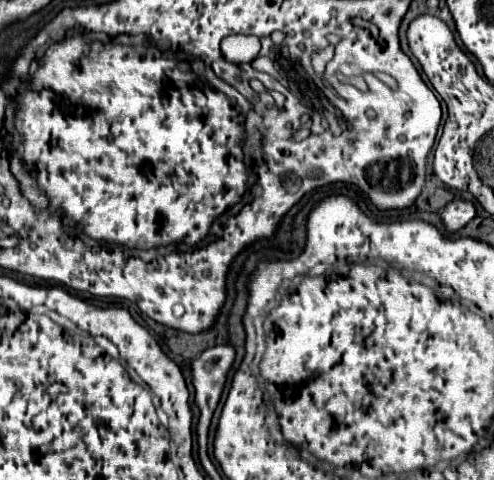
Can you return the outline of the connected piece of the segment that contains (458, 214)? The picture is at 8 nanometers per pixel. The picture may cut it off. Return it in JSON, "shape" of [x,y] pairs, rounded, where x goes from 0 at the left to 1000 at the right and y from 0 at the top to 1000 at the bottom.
{"shape":[[[915,417],[891,446],[895,467],[903,471],[907,483],[935,479],[960,450],[964,450],[960,425],[943,421],[943,417]]]}

